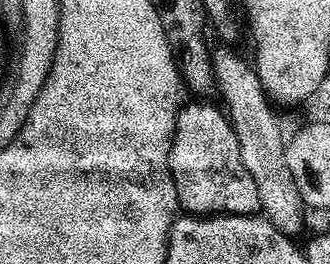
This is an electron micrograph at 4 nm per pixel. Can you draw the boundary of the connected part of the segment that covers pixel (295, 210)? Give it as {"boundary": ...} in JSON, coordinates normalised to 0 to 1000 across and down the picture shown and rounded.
{"boundary":[[[645,178],[639,205],[648,333],[679,375],[676,405],[721,523],[721,568],[733,568],[733,621],[758,644],[770,705],[782,705],[788,803],[845,879],[894,898],[921,848],[927,784],[867,621],[867,504],[848,489],[848,455],[821,409],[818,367],[800,352],[773,254],[755,231],[748,242],[709,186]]]}

